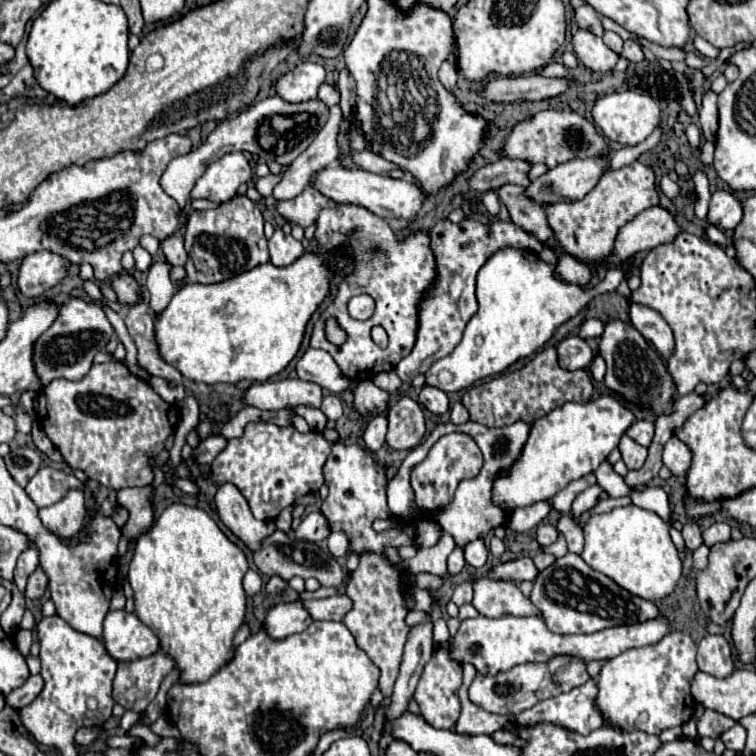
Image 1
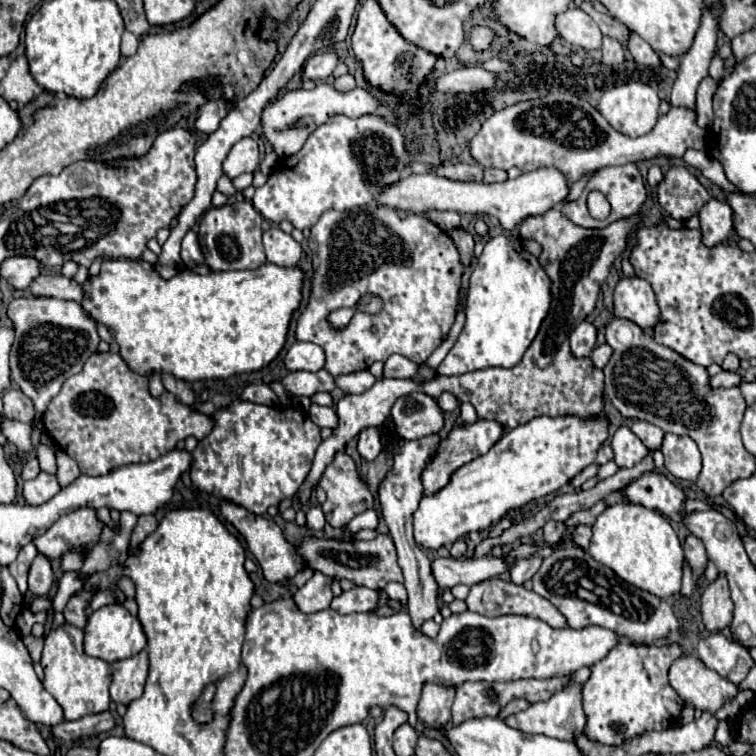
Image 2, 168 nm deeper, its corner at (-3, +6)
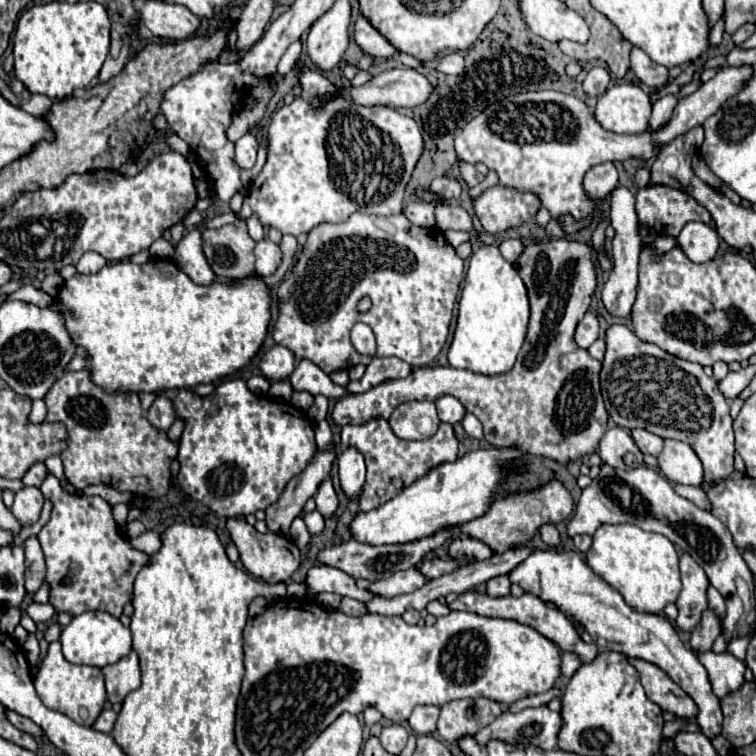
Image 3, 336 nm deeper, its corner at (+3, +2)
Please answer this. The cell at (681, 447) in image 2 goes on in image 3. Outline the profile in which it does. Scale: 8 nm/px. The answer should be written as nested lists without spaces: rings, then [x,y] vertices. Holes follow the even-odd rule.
[[[665,440],[663,452],[657,456],[659,468],[667,480],[675,484],[703,484],[703,468],[701,460],[693,452],[693,448],[679,440]]]

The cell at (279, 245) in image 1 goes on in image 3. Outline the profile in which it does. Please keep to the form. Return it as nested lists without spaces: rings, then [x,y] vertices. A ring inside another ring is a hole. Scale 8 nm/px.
[[[261,240],[255,246],[255,268],[259,276],[271,276],[281,264],[281,248],[271,240]]]

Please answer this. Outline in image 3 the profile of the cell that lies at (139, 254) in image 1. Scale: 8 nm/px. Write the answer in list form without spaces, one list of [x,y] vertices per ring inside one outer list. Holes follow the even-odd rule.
[[[159,238],[159,240],[155,240],[155,242],[151,244],[149,252],[151,252],[151,256],[157,256],[157,258],[171,258],[175,250],[173,250],[173,246],[171,246],[167,240]]]

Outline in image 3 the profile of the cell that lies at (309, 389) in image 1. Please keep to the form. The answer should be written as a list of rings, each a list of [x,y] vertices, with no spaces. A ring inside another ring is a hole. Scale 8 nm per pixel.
[[[301,360],[297,364],[293,374],[289,376],[289,382],[291,382],[293,390],[297,390],[297,392],[307,390],[313,396],[323,394],[327,398],[341,398],[341,396],[349,394],[343,386],[337,386],[319,366],[315,366],[309,360]]]

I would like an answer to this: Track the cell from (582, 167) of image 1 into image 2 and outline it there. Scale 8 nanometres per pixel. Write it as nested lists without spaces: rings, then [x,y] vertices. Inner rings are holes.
[[[539,168],[535,172],[527,172],[517,176],[515,180],[505,180],[497,184],[485,182],[455,182],[441,178],[437,174],[411,174],[403,178],[399,184],[385,188],[377,198],[379,206],[393,206],[397,210],[411,210],[415,214],[423,214],[429,210],[455,210],[467,214],[487,214],[495,216],[505,230],[513,230],[529,216],[539,216],[561,204],[569,194],[569,186],[565,176],[557,168]]]

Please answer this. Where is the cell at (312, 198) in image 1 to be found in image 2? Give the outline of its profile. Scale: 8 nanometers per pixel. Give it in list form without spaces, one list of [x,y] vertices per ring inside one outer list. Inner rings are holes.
[[[375,114],[359,118],[333,116],[309,134],[297,154],[281,160],[281,166],[269,174],[265,186],[255,190],[253,206],[273,224],[287,220],[303,230],[311,228],[327,210],[367,206],[387,186],[397,184],[407,172],[405,136],[397,124]]]

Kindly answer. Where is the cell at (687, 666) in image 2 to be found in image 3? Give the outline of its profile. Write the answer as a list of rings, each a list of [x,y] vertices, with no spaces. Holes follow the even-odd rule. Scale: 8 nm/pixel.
[[[629,660],[629,662],[637,668],[647,698],[653,700],[657,706],[661,706],[661,710],[673,712],[679,718],[697,716],[697,704],[693,704],[693,698],[685,690],[681,690],[679,684],[669,680],[669,676],[661,668],[645,660]]]

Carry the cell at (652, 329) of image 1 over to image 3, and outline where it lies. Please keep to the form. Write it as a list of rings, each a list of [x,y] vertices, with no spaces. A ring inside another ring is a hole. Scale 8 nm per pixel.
[[[615,188],[611,192],[611,226],[615,228],[615,238],[613,238],[613,248],[611,248],[611,258],[613,258],[613,272],[609,280],[603,286],[601,298],[611,316],[621,316],[627,318],[631,316],[633,310],[633,300],[637,298],[637,264],[639,264],[639,250],[641,250],[641,238],[637,232],[639,220],[637,220],[637,210],[633,208],[635,196],[627,188]]]

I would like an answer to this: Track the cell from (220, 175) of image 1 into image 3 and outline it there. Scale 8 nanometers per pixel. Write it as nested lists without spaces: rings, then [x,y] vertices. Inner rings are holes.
[[[245,134],[243,138],[239,138],[235,142],[235,164],[245,170],[245,168],[253,168],[255,164],[255,156],[257,156],[257,140],[251,134]]]

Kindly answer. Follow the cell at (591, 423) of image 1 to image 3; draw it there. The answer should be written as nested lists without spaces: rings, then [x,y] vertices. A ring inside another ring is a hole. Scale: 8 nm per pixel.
[[[507,446],[473,450],[455,462],[441,464],[383,506],[371,512],[359,512],[351,522],[351,534],[355,540],[369,544],[405,544],[433,536],[433,532],[441,532],[441,528],[453,528],[457,524],[467,524],[477,516],[485,516],[497,498],[501,484],[511,474],[527,472],[529,464],[523,456],[525,452],[517,446]]]

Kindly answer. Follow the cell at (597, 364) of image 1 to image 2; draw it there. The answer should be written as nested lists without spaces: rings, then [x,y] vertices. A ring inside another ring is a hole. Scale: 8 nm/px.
[[[601,344],[601,346],[597,346],[597,348],[591,352],[591,360],[593,360],[593,364],[595,364],[597,368],[603,368],[603,366],[609,362],[609,358],[611,358],[611,346],[609,346],[609,344]]]

